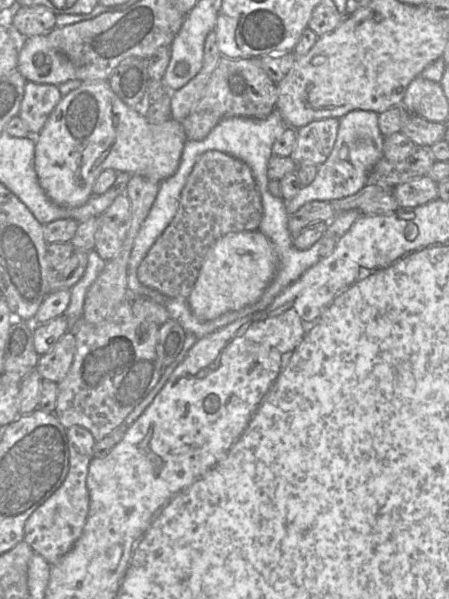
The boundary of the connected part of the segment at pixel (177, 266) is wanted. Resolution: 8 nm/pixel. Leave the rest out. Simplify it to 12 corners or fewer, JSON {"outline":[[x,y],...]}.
{"outline":[[203,153],[138,280],[187,299],[205,256],[257,230],[251,168]]}

